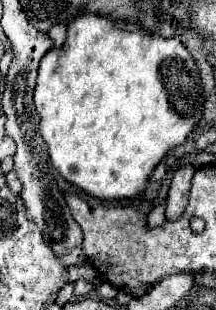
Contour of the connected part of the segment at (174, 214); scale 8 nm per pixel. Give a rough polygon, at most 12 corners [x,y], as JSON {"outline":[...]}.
{"outline":[[193,166],[175,172],[165,218],[179,220],[185,214]]}

